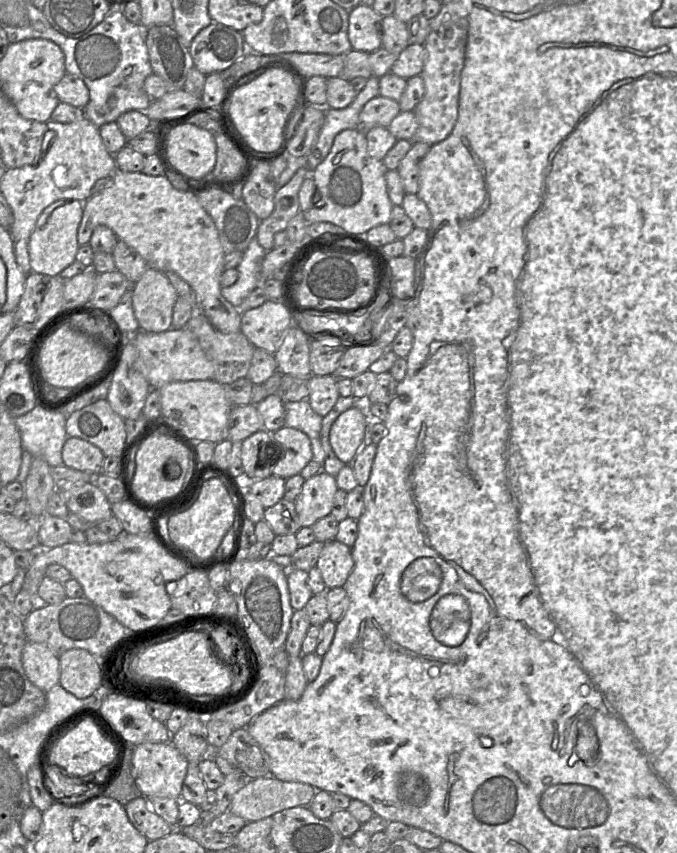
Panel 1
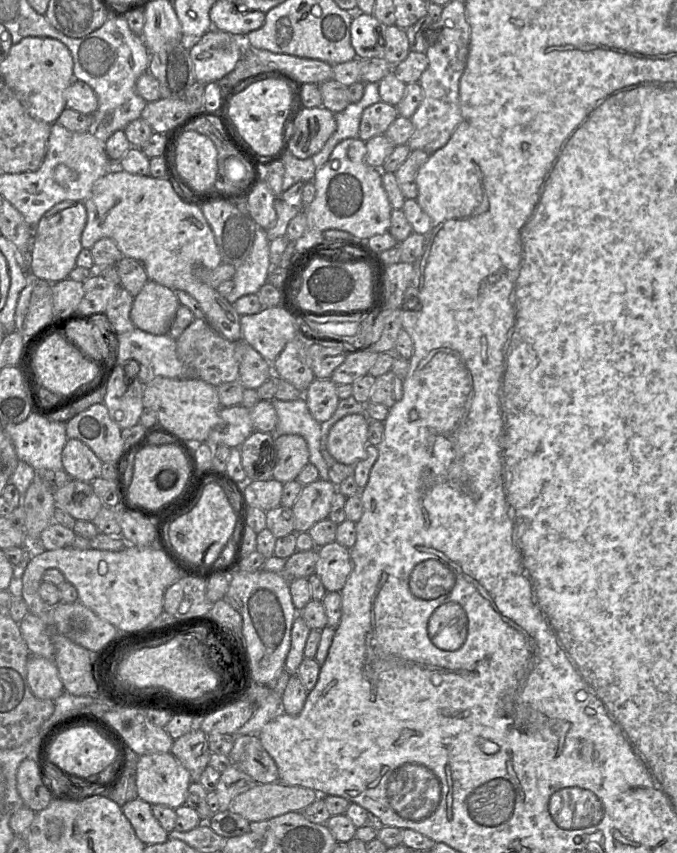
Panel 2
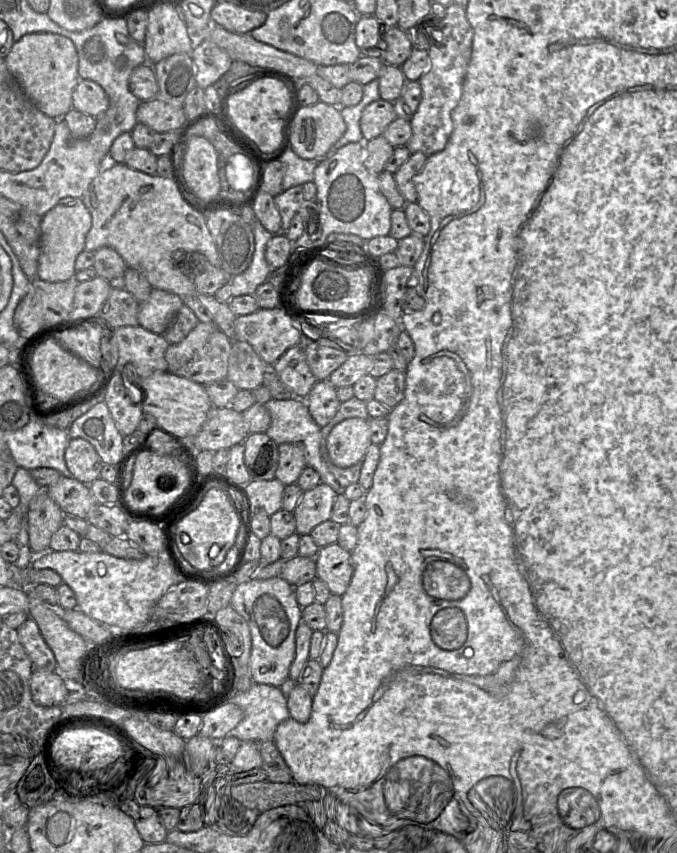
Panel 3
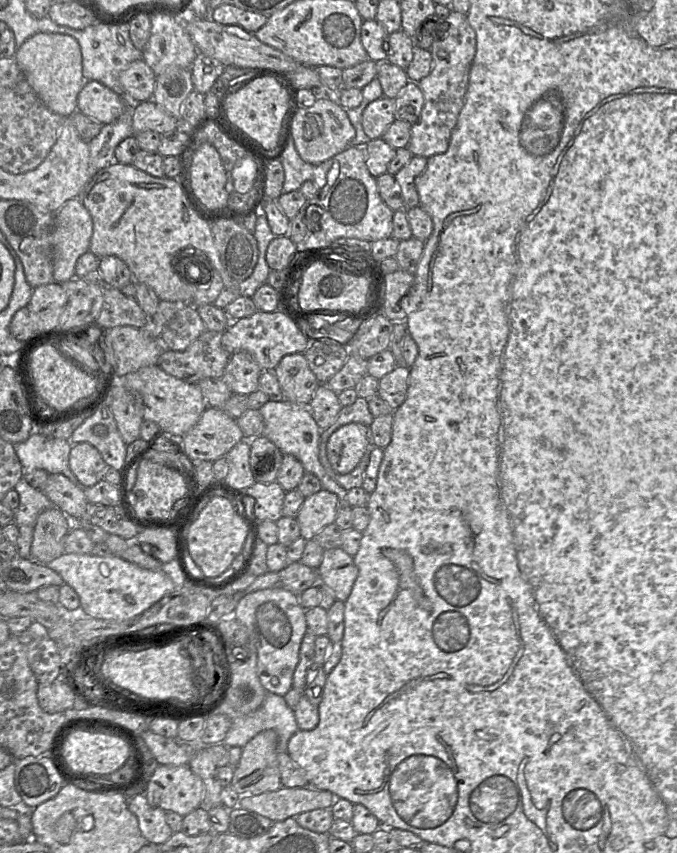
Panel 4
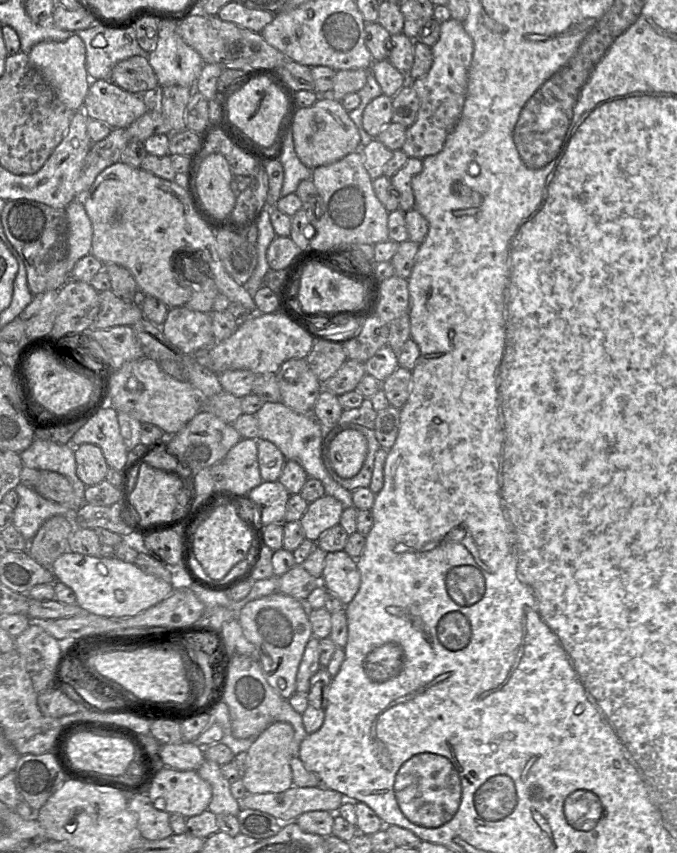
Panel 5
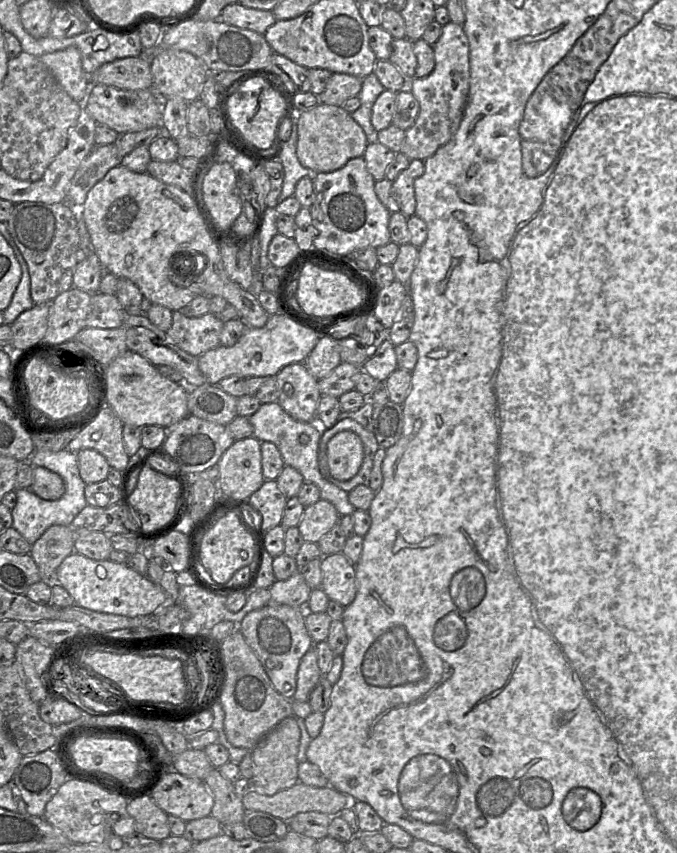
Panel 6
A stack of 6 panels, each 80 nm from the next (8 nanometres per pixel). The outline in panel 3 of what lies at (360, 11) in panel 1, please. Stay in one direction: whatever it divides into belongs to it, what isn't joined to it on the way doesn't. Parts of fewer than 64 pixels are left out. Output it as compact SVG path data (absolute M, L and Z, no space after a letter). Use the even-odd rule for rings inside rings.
M359 16L356 24L356 45L362 56L383 58L387 26L373 16Z

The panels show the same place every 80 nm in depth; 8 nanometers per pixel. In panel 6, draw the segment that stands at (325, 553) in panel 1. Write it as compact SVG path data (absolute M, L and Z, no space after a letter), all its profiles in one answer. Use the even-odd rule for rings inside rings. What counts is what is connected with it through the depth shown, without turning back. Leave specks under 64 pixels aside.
M335 553L321 558L321 570L321 588L328 598L343 607L350 605L357 594L355 564L343 553Z

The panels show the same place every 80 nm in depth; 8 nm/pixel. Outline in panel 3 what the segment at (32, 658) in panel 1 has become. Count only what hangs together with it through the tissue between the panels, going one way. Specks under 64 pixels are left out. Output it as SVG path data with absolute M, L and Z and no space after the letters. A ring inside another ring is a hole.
M33 669L30 692L35 703L41 706L62 705L69 694L66 681L55 671Z

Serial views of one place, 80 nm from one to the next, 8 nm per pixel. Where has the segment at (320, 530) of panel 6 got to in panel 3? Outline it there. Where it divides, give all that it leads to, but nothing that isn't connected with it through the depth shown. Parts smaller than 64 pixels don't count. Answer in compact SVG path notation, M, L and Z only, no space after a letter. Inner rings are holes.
M325 483L304 491L294 509L296 534L308 535L312 529L331 517L338 492Z

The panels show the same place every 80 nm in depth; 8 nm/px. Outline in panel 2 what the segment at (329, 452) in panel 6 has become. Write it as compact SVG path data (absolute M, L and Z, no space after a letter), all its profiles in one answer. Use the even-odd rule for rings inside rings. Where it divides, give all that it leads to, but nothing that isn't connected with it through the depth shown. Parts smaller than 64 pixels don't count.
M366 413L348 414L339 419L328 435L328 450L332 457L346 465L355 465L365 458L370 419Z

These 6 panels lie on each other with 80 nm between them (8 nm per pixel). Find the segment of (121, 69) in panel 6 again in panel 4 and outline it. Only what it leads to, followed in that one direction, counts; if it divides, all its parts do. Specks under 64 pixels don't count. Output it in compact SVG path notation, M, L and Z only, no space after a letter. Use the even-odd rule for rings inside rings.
M143 59L133 61L119 75L119 81L133 103L151 100L156 84L156 75Z

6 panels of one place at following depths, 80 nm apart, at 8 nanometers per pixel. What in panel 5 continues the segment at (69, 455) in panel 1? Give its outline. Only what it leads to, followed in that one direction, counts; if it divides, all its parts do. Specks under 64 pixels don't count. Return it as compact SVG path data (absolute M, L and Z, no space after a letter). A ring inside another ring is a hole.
M84 443L74 448L74 455L77 476L86 487L97 485L106 479L110 467L100 447Z

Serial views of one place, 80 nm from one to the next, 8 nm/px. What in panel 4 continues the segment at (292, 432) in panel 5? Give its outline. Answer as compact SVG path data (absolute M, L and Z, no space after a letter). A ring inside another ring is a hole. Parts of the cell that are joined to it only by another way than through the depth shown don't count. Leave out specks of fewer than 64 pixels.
M268 400L259 411L264 421L262 435L272 441L283 454L295 456L301 462L305 472L312 473L319 478L322 488L335 493L341 501L345 501L347 491L326 472L319 460L322 430L317 425L308 405L299 405L287 400Z

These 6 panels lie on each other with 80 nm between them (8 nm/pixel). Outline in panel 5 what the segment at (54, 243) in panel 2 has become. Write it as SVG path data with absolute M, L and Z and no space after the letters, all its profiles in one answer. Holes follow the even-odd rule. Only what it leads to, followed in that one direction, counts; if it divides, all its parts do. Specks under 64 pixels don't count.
M72 201L64 211L68 222L67 271L70 279L70 273L77 261L91 252L93 229L80 201Z

